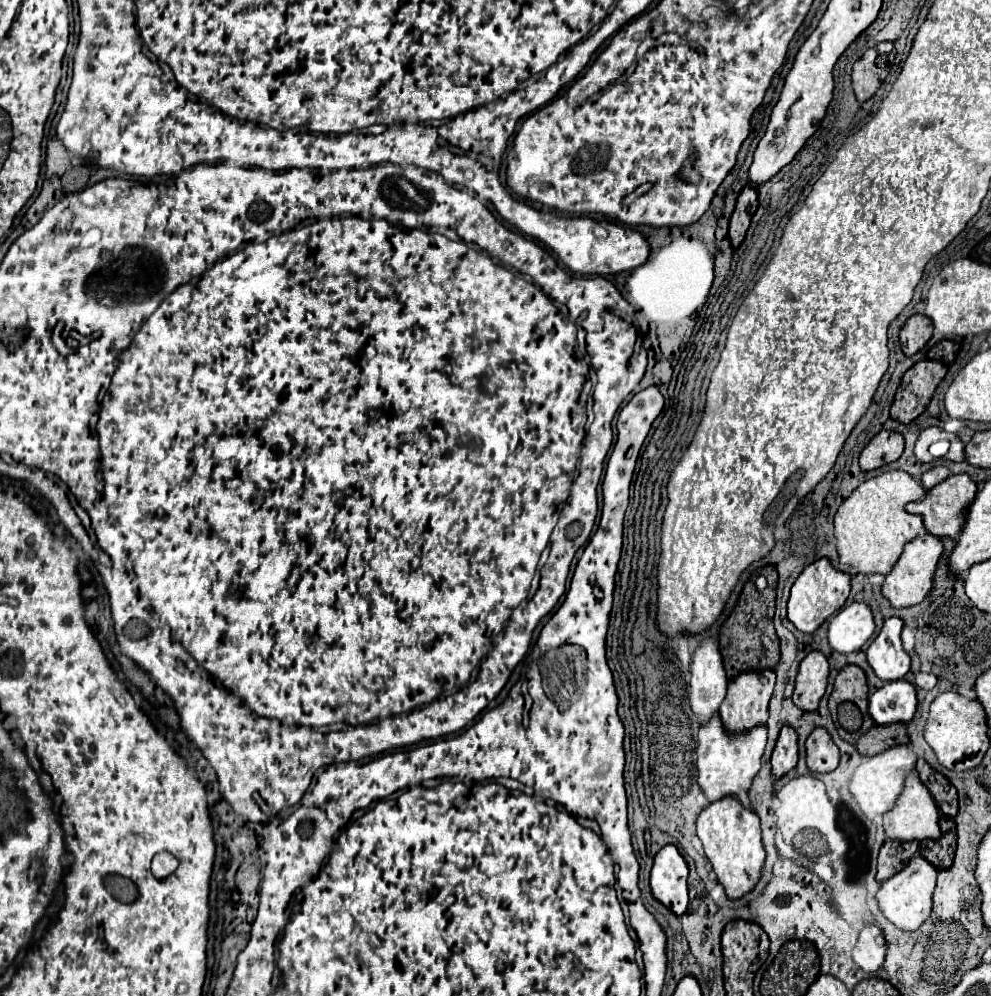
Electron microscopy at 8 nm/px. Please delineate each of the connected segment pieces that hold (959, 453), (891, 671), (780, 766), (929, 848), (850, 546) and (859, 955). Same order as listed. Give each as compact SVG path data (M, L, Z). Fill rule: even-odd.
M952 434L952 446L950 446L948 454L942 460L954 460L954 462L964 460L964 444L962 444L962 440L958 436Z
M888 618L884 622L882 632L874 638L874 642L866 652L870 666L884 682L902 680L910 670L910 656L902 648L900 638L902 626L904 622L900 618Z
M790 726L780 730L776 748L772 752L772 776L780 780L798 764L798 746L796 746L796 732Z
M952 818L940 820L942 838L940 840L922 840L920 842L920 856L924 856L934 868L944 870L952 866L956 854L956 824Z
M890 470L862 482L834 516L834 536L842 564L854 566L862 574L890 574L904 546L922 534L924 522L906 512L906 504L922 500L926 490L920 480L904 470Z
M874 924L864 926L864 930L858 936L858 944L852 952L854 962L864 972L870 974L870 972L876 972L882 966L884 954L886 954L886 940L884 940L882 930Z

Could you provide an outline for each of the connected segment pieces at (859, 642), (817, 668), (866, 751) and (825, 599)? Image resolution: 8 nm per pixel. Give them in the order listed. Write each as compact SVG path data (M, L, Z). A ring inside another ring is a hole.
M852 602L838 610L828 624L828 642L840 654L860 650L864 642L874 634L872 608L866 602Z
M812 650L798 668L796 688L792 694L792 702L802 710L816 710L820 698L826 692L826 680L830 674L830 664L826 654L820 650Z
M888 724L888 726L872 726L862 738L856 742L856 748L864 756L880 754L892 746L908 744L906 724Z
M820 558L812 564L808 564L800 576L796 578L792 590L790 590L790 600L788 600L788 620L806 634L812 634L820 628L820 624L832 616L838 608L844 606L846 598L850 594L850 576L846 572L836 570L828 558Z

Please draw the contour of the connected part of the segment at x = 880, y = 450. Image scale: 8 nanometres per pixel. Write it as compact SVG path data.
M880 430L862 450L860 454L860 468L864 472L876 470L884 464L890 464L900 458L904 452L904 438L892 430Z

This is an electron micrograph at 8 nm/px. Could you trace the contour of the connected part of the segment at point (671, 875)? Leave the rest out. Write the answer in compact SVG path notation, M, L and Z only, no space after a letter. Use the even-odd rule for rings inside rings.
M668 844L654 856L650 886L656 900L682 916L688 906L688 864L676 846Z

